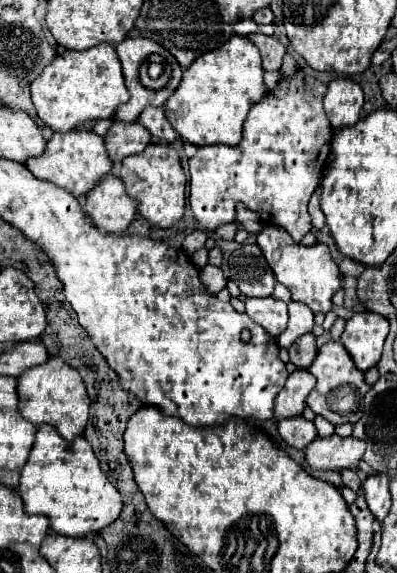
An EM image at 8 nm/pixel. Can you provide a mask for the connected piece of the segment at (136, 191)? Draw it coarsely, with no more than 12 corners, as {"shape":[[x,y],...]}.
{"shape":[[151,143],[119,177],[161,229],[183,217],[187,177],[175,149]]}

